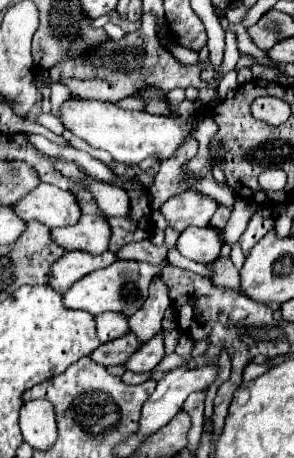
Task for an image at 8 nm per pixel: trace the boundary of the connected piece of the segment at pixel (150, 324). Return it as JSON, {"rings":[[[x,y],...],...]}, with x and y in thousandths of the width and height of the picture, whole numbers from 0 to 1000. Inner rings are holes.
{"rings":[[[531,603],[510,620],[510,646],[490,659],[490,668],[435,699],[442,725],[463,729],[463,738],[490,751],[497,742],[524,738],[551,725],[551,694],[565,672],[578,668],[571,629],[565,620]]]}

